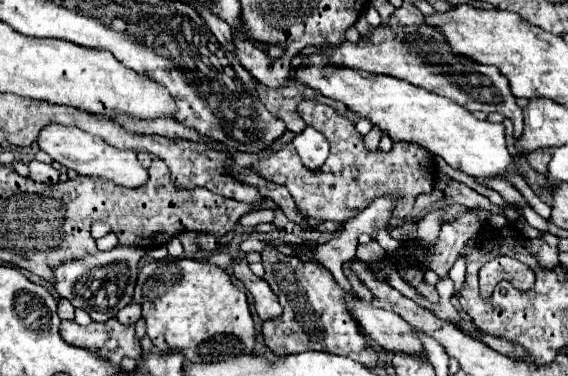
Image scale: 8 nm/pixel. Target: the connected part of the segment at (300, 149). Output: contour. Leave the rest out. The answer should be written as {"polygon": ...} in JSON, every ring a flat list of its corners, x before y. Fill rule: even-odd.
{"polygon":[[306,126,302,130,302,134,298,134,294,138,292,144,306,170,320,170,320,166,326,162,328,152,330,152,330,146,328,146,328,140,324,138,324,134,320,134,312,126]]}

